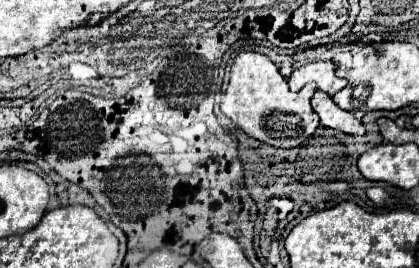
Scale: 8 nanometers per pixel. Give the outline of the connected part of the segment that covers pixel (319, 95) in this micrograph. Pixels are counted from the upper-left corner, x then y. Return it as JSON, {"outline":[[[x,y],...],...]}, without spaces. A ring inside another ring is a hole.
{"outline":[[[316,91],[314,93],[312,107],[320,115],[320,123],[324,127],[332,127],[332,129],[342,131],[342,133],[348,133],[348,135],[364,135],[366,133],[364,125],[350,111],[340,109],[330,99],[330,95],[326,95],[324,91]]]}

